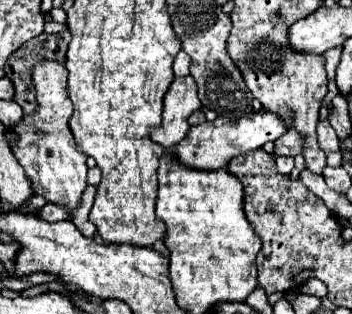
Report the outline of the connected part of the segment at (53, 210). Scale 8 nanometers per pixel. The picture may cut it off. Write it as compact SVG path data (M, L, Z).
M47 203L43 209L39 209L39 211L37 211L37 217L43 219L43 221L49 221L49 223L69 219L65 207L59 207L59 205L53 205L53 203Z

